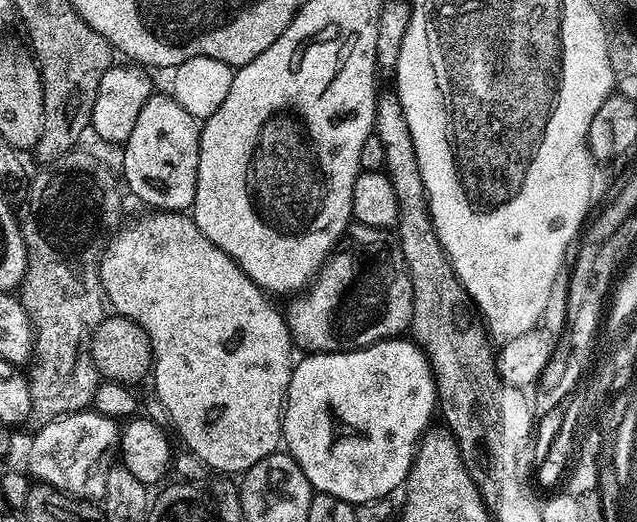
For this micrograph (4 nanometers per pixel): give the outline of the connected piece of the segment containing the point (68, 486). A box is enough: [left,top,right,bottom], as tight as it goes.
[26,409,120,500]

